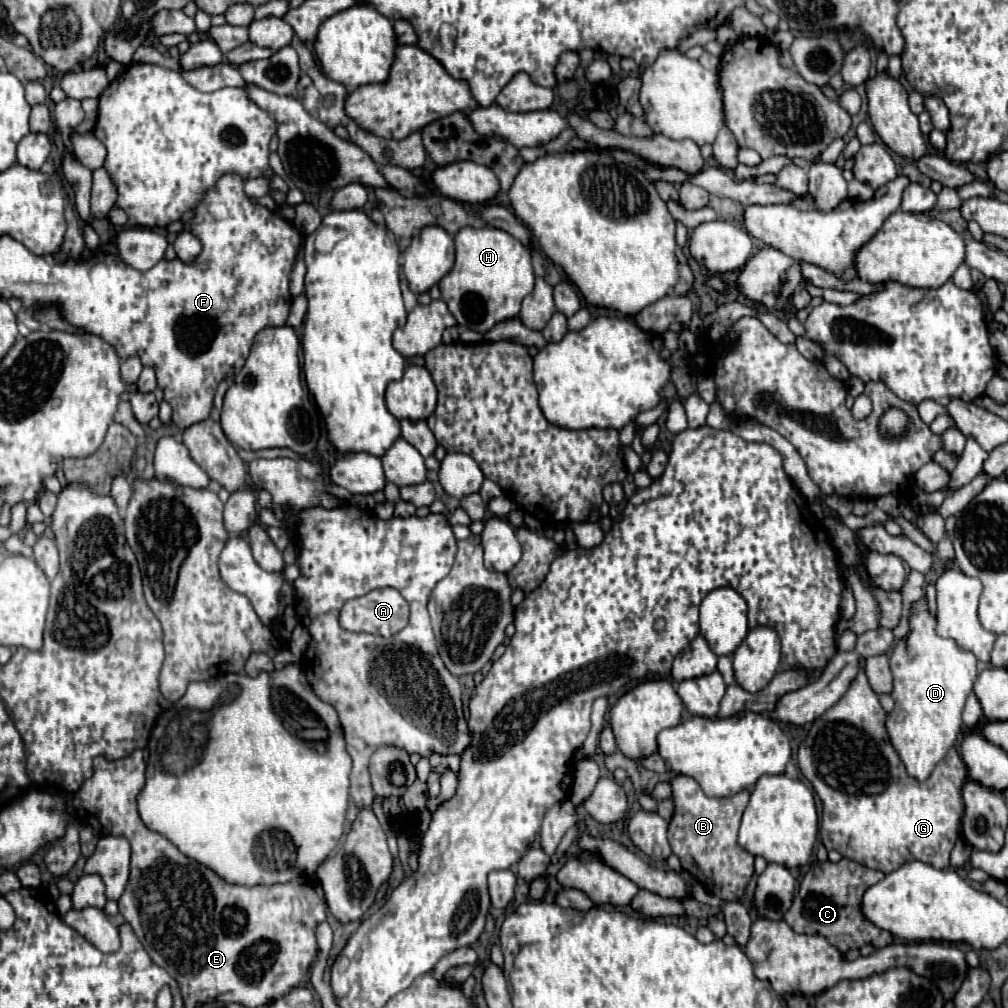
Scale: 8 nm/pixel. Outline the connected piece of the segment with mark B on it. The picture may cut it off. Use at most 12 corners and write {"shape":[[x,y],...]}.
{"shape":[[671,781],[669,845],[707,893],[739,901],[753,855],[737,843],[743,789]]}

